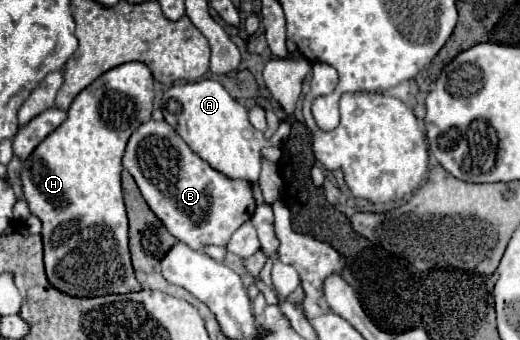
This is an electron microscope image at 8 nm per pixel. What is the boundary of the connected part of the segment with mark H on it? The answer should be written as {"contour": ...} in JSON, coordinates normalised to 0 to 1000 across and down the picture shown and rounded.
{"contour":[[[242,182],[185,229],[138,300],[131,347],[96,388],[46,471],[42,553],[58,624],[81,647],[85,782],[100,841],[135,871],[200,871],[269,853],[246,747],[246,647],[238,618],[231,512],[235,453],[250,394],[288,353],[296,300],[296,224],[277,182]]]}

